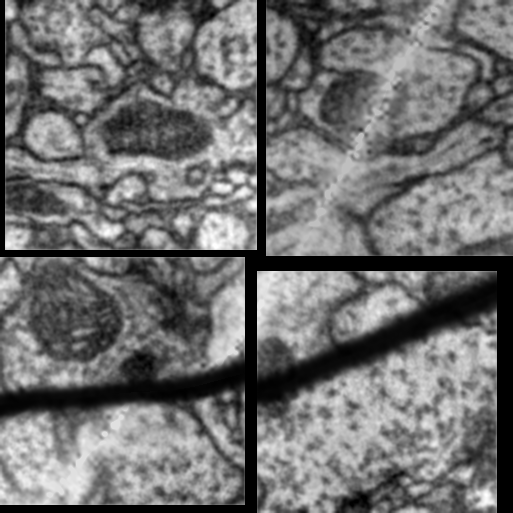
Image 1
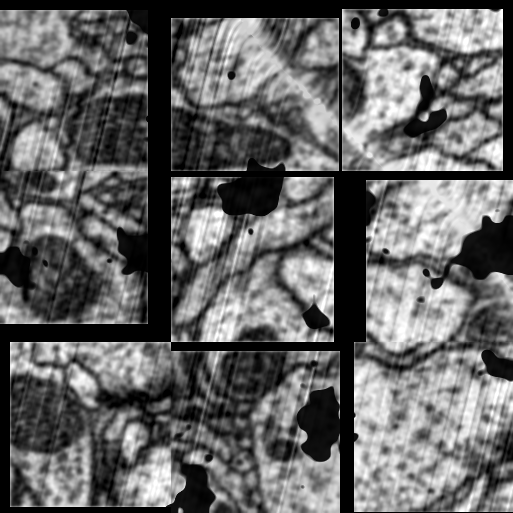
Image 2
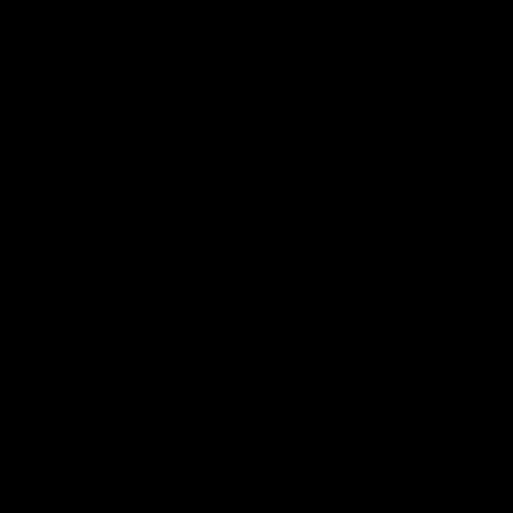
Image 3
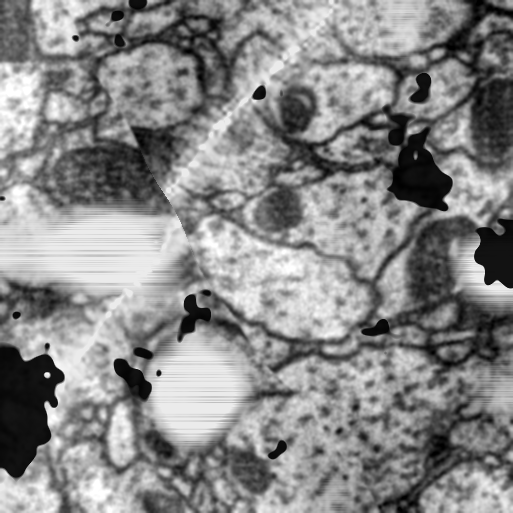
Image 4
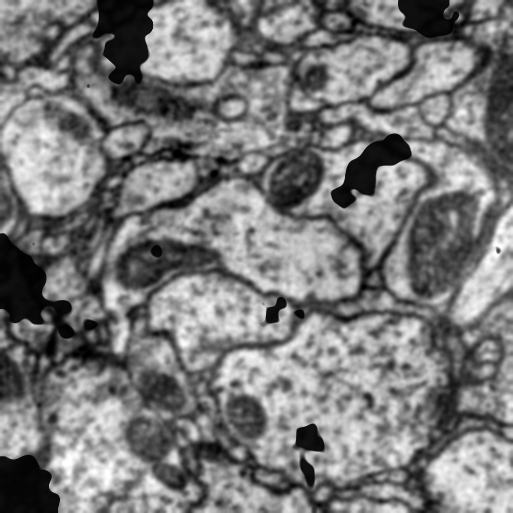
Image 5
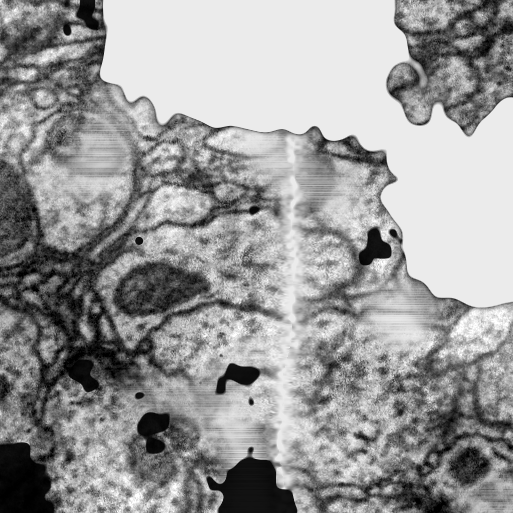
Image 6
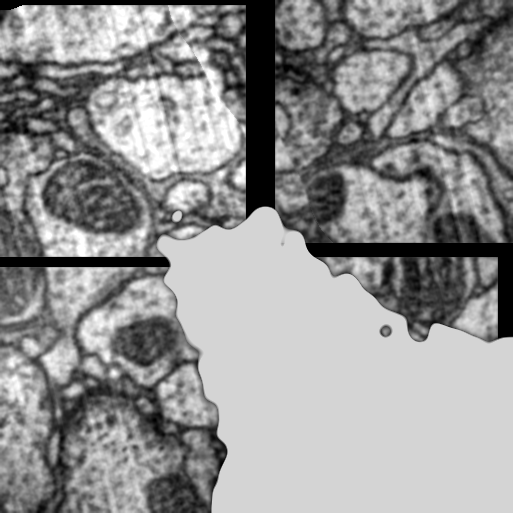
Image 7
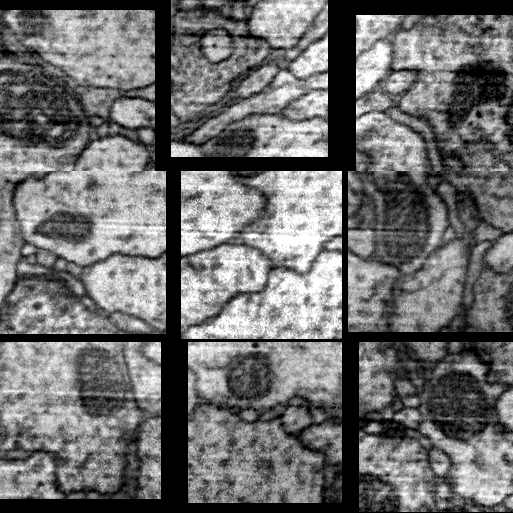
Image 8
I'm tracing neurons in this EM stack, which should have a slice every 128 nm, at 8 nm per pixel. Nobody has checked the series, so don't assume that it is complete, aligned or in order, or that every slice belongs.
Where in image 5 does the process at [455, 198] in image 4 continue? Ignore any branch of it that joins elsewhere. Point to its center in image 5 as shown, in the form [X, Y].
[425, 267]

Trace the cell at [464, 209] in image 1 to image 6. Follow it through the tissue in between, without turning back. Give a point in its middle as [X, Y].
[374, 207]

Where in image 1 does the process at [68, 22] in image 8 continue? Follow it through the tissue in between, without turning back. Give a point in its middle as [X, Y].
[248, 40]

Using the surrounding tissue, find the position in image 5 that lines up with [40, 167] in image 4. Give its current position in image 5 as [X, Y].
[63, 83]

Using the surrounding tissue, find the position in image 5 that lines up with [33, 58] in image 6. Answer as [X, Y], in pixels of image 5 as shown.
[10, 37]

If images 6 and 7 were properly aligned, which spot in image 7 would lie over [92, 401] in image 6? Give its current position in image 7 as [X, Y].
[115, 454]

